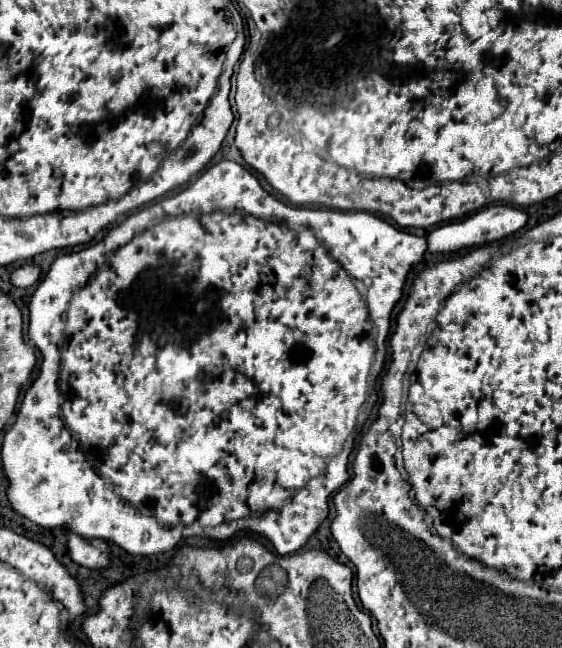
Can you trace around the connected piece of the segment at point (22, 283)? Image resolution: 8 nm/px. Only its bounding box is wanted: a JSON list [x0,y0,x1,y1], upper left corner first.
[11,264,41,288]

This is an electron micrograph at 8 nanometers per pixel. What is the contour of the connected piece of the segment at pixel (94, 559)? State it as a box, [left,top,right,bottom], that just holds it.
[69,532,111,570]

